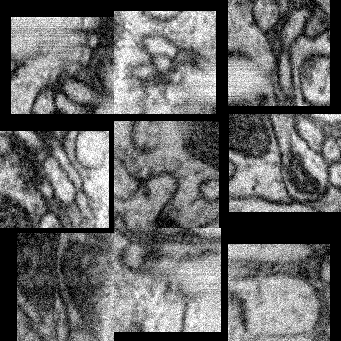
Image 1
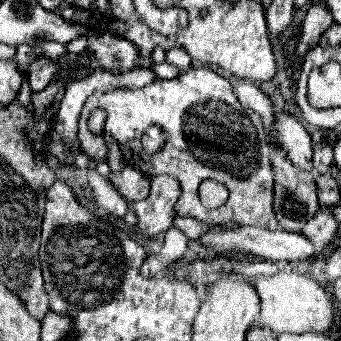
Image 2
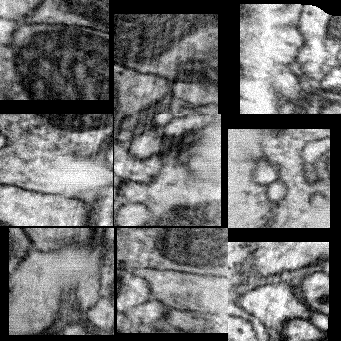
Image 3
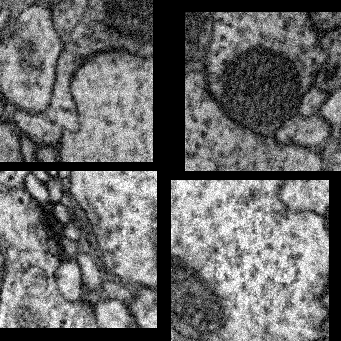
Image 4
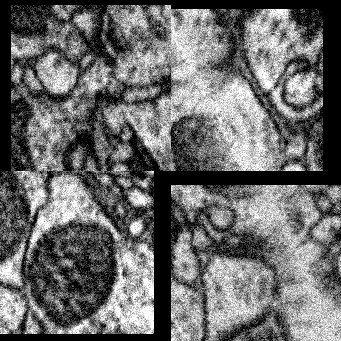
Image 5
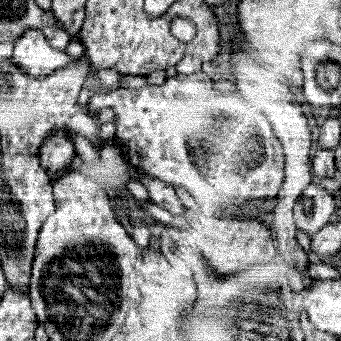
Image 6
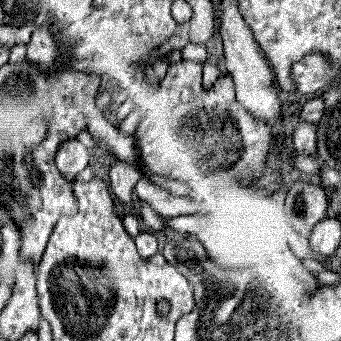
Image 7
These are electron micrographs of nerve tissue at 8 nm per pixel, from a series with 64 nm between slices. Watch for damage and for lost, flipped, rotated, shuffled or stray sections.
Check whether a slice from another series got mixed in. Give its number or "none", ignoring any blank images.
4

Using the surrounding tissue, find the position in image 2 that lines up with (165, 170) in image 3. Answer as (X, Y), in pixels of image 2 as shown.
(159, 171)

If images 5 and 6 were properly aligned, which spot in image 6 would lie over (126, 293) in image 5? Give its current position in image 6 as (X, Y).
(140, 305)

